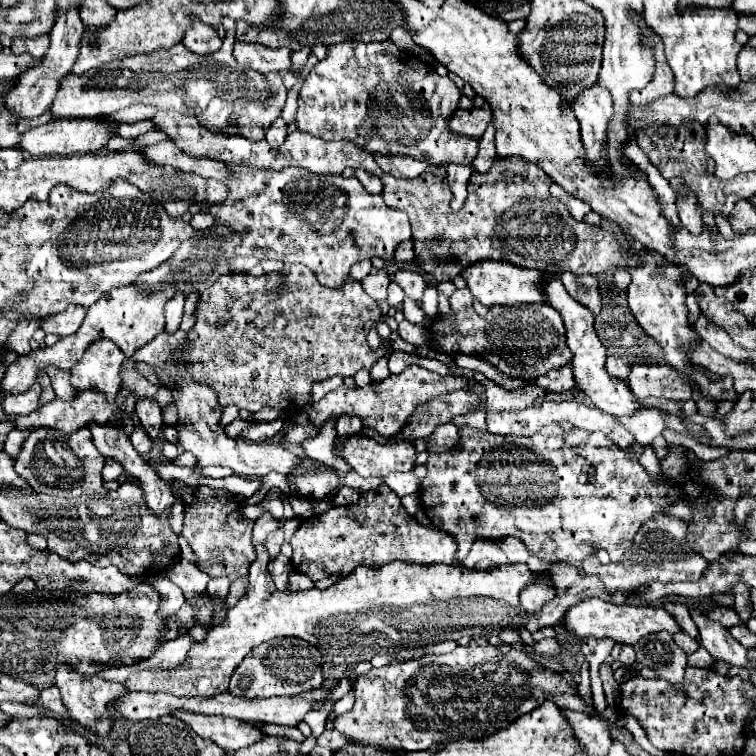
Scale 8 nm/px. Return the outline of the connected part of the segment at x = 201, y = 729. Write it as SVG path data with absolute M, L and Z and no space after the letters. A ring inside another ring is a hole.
M176 712L180 720L184 720L200 738L216 742L222 750L234 752L240 748L248 748L256 744L256 740L262 740L264 734L260 728L242 722L242 720L232 720L226 716L202 716L202 714L190 714L190 712Z

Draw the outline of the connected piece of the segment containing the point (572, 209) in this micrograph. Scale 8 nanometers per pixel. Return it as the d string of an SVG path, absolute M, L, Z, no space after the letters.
M552 184L552 186L550 186L550 192L552 192L552 196L556 196L556 198L568 208L568 212L570 212L570 216L572 216L574 220L582 222L584 216L590 212L590 208L584 204L584 200L576 200L574 196L568 196L568 192L564 192L558 184Z

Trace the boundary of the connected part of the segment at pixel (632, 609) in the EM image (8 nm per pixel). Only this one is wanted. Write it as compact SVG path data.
M584 598L578 604L574 604L572 608L566 610L566 614L562 616L562 622L568 630L570 636L574 638L612 638L614 642L620 644L636 644L640 638L666 630L670 634L680 632L678 622L664 610L664 608L656 608L656 606L630 606L630 604L612 604L600 598Z

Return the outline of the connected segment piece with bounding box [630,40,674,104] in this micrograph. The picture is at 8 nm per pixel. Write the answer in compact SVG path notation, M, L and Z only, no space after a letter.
M652 40L652 42L656 46L656 74L654 74L652 82L644 90L630 94L630 102L634 102L634 98L636 98L636 100L642 100L642 104L646 104L646 102L652 102L652 100L656 100L660 96L672 94L674 76L672 76L672 70L668 68L664 52L662 52L662 42L660 40Z

